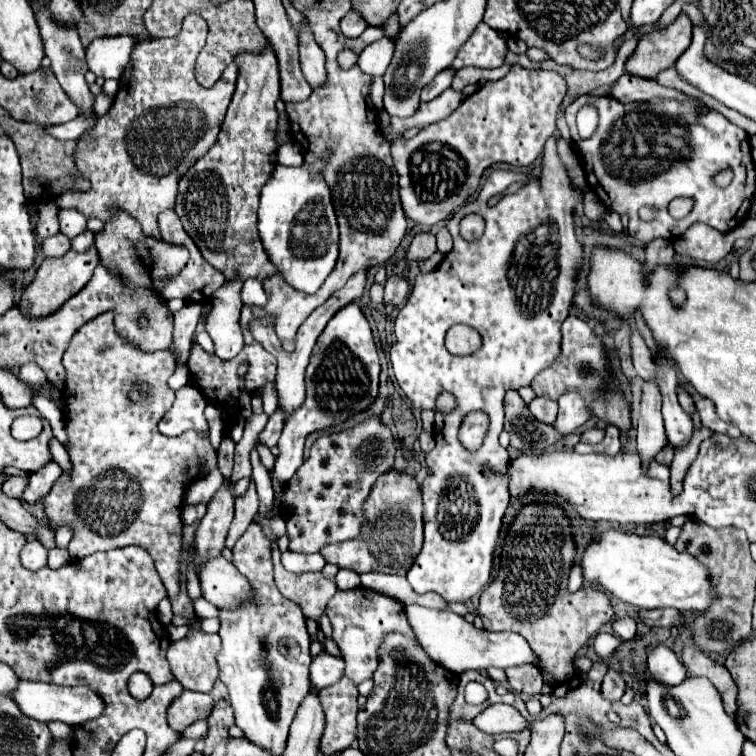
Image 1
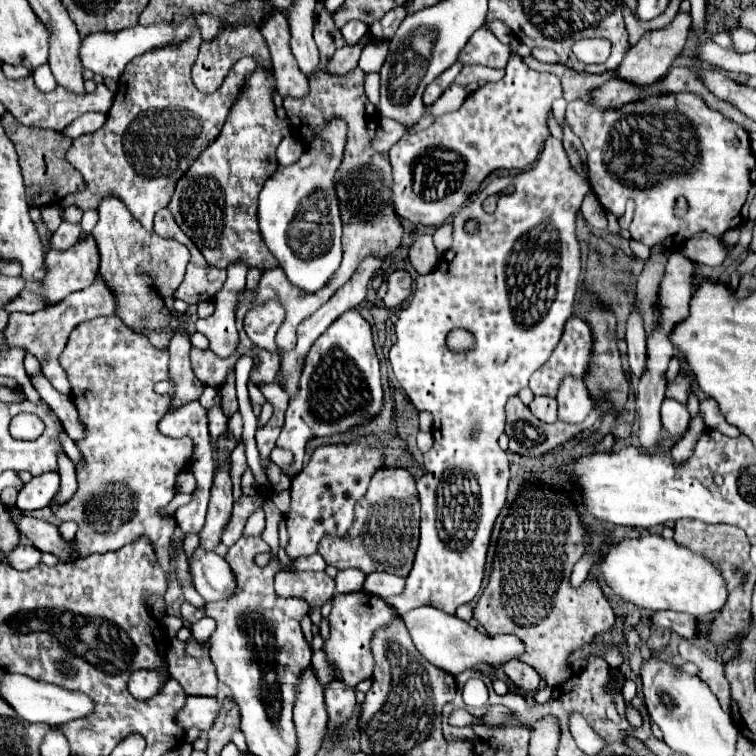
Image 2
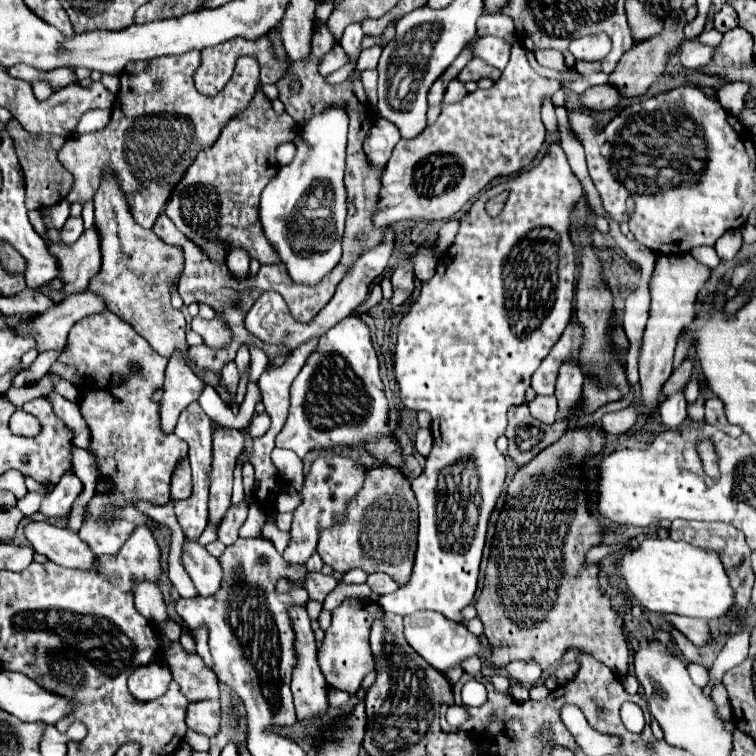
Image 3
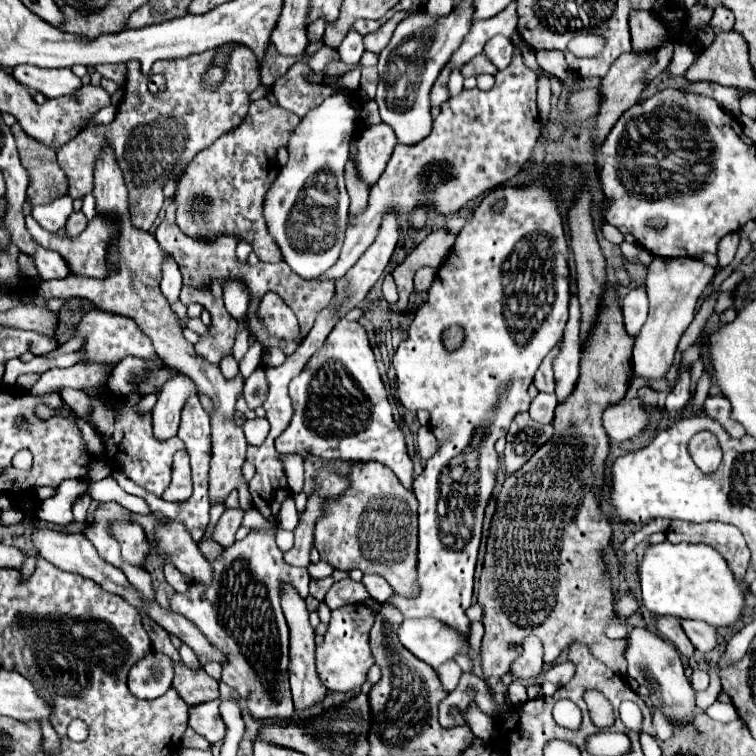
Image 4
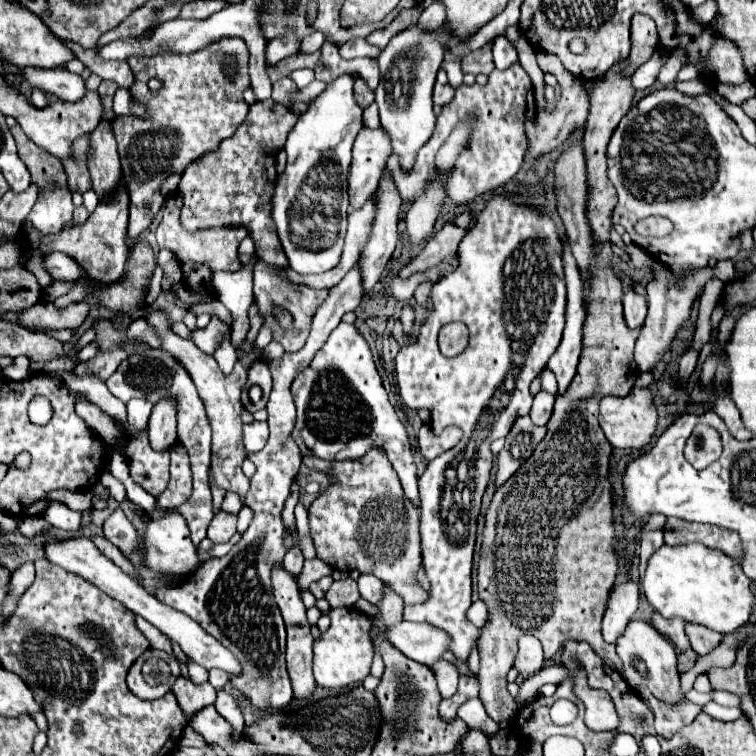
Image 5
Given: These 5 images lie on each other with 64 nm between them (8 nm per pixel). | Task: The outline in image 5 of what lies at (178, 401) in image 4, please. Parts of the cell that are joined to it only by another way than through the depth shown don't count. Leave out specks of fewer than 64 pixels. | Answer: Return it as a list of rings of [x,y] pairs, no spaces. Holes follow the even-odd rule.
[[[162,398],[150,416],[148,422],[148,440],[152,450],[168,450],[176,444],[176,408],[174,400]]]

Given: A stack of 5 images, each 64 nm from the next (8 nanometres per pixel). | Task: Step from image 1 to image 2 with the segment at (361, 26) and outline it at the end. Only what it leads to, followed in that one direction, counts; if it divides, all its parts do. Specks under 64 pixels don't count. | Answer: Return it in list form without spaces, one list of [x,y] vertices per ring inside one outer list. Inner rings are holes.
[[[350,20],[344,28],[342,28],[342,36],[346,40],[346,46],[356,46],[362,36],[368,32],[368,26],[362,24],[360,20]]]

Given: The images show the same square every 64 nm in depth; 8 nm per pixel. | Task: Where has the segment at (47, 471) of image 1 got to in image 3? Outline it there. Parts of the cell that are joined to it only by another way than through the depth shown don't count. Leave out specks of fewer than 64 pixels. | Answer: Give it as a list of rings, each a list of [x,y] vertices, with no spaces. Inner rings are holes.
[[[28,492],[22,500],[18,500],[16,506],[18,506],[18,510],[20,510],[24,516],[32,516],[32,514],[38,512],[42,500],[44,500],[42,494],[32,494],[32,492]]]

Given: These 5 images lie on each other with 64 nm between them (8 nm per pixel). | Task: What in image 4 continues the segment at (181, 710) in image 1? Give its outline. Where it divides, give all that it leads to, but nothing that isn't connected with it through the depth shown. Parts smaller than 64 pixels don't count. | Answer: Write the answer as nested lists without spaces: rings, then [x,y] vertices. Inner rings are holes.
[[[218,700],[190,708],[190,728],[204,736],[210,744],[222,742],[226,736],[226,726],[218,714]]]

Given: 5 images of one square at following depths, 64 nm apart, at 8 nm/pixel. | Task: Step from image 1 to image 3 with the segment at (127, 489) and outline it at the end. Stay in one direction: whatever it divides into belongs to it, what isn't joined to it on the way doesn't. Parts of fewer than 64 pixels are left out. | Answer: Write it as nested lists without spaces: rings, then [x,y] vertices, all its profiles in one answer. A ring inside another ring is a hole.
[[[108,310],[86,316],[84,320],[76,322],[68,334],[66,350],[62,352],[62,356],[58,360],[66,366],[76,368],[82,376],[92,378],[92,382],[86,384],[86,390],[80,390],[84,396],[80,400],[80,412],[92,432],[90,454],[96,456],[102,478],[110,480],[116,486],[116,490],[112,494],[106,494],[106,496],[96,494],[90,500],[86,520],[84,520],[78,534],[92,548],[92,552],[96,556],[116,556],[136,526],[150,524],[150,518],[144,516],[142,512],[138,512],[134,508],[134,502],[148,500],[152,504],[166,504],[170,500],[170,476],[172,476],[178,460],[188,454],[188,444],[184,440],[180,440],[174,434],[168,434],[168,436],[162,434],[158,404],[150,400],[152,394],[164,382],[164,370],[166,370],[168,360],[164,356],[160,356],[158,352],[154,352],[152,346],[126,320],[118,318],[116,314],[112,314]],[[132,364],[140,366],[134,374],[130,374]],[[94,388],[102,388],[102,390],[94,390]]]

